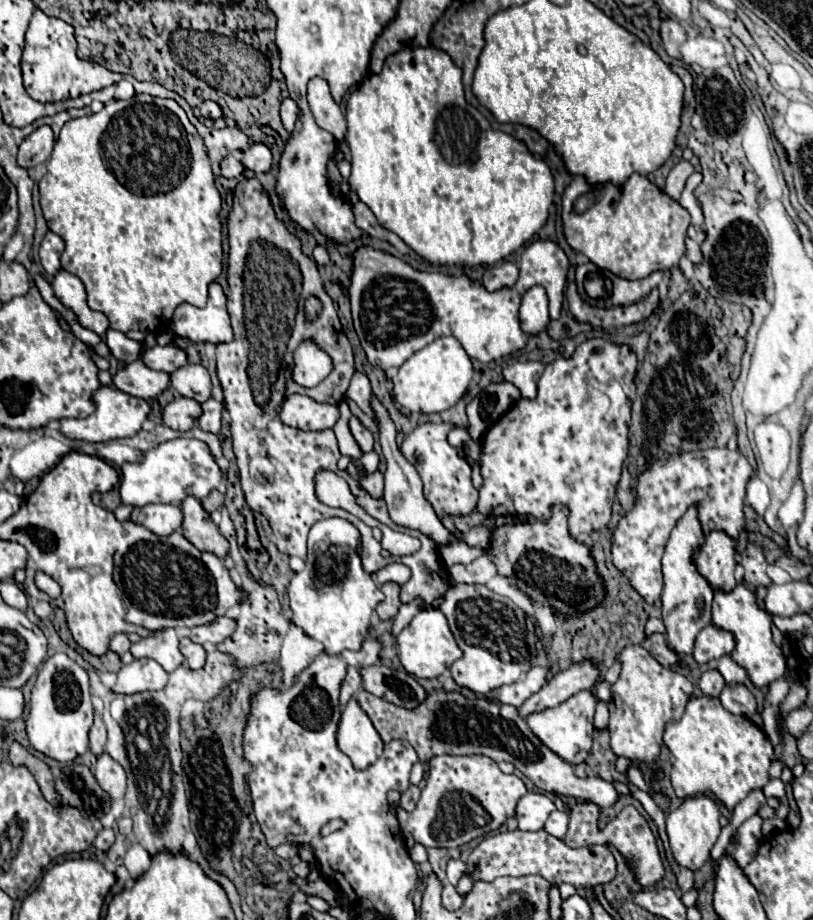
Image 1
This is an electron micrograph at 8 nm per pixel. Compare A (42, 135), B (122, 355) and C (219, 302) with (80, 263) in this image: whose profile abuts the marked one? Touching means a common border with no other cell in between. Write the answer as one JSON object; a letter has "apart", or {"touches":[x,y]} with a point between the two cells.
{"A":{"touches":[51,153]},"B":{"touches":[117,330]},"C":{"touches":[191,304]}}

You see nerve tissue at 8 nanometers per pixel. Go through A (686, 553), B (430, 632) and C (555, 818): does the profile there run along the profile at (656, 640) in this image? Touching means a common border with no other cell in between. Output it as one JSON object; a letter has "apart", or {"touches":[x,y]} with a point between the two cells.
{"A":{"touches":[669,647]},"B":"apart","C":"apart"}

